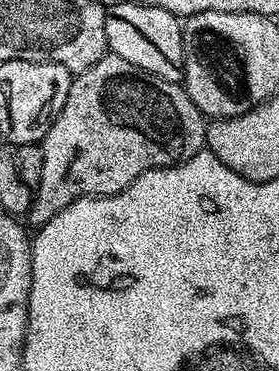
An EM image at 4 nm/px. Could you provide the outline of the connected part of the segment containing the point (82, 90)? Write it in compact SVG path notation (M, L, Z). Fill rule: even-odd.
M106 52L98 62L91 64L83 73L74 77L71 84L71 92L67 92L67 104L63 104L63 112L55 116L55 124L47 132L47 136L39 144L43 152L43 172L39 180L37 194L33 198L33 207L29 209L28 221L34 222L34 227L40 228L48 224L55 215L63 208L71 205L76 198L106 198L112 194L118 194L128 188L143 172L148 170L158 170L164 166L178 166L180 162L185 162L188 158L194 158L200 150L206 149L205 131L207 129L206 115L189 98L189 93L185 91L184 85L168 82L162 78L156 78L154 74L144 74L135 64L127 64L118 54Z

